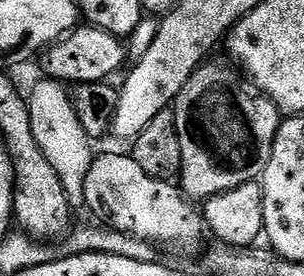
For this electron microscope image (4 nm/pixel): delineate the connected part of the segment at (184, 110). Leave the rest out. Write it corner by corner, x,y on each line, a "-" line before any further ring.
208,61
189,76
185,88
173,103
177,120
177,136
181,136
181,189
192,200
206,200
221,192
229,192
246,182
262,179
273,152
273,140
279,131
281,112
234,65
218,66

